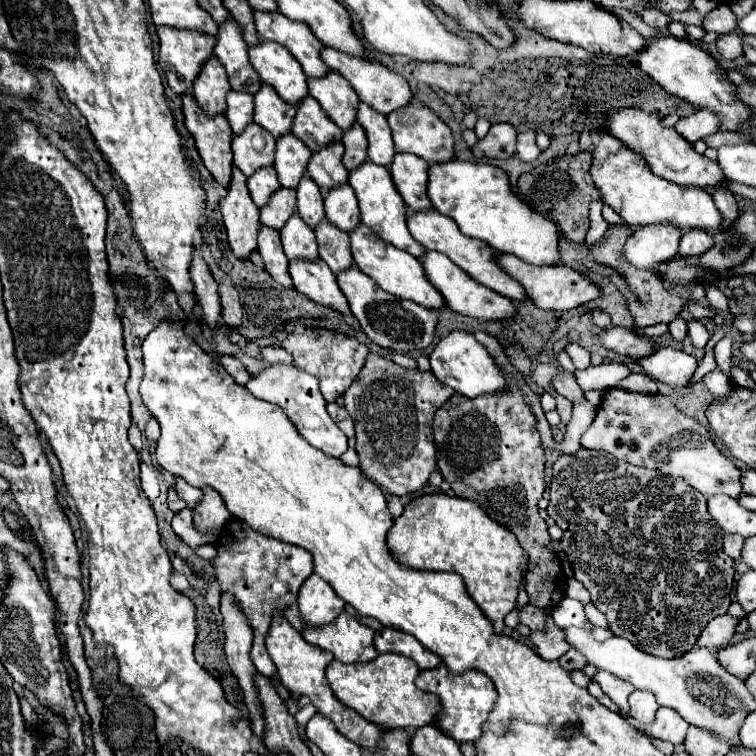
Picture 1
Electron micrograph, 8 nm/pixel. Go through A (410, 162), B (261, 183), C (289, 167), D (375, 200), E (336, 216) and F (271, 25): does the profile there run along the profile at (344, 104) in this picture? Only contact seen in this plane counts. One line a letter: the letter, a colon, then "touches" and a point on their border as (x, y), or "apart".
A: apart
B: apart
C: apart
D: apart
E: apart
F: touches (319, 77)

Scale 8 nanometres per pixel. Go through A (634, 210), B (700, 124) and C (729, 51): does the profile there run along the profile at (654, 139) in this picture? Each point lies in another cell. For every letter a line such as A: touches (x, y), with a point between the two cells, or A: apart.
A: touches (649, 166)
B: touches (681, 136)
C: apart

